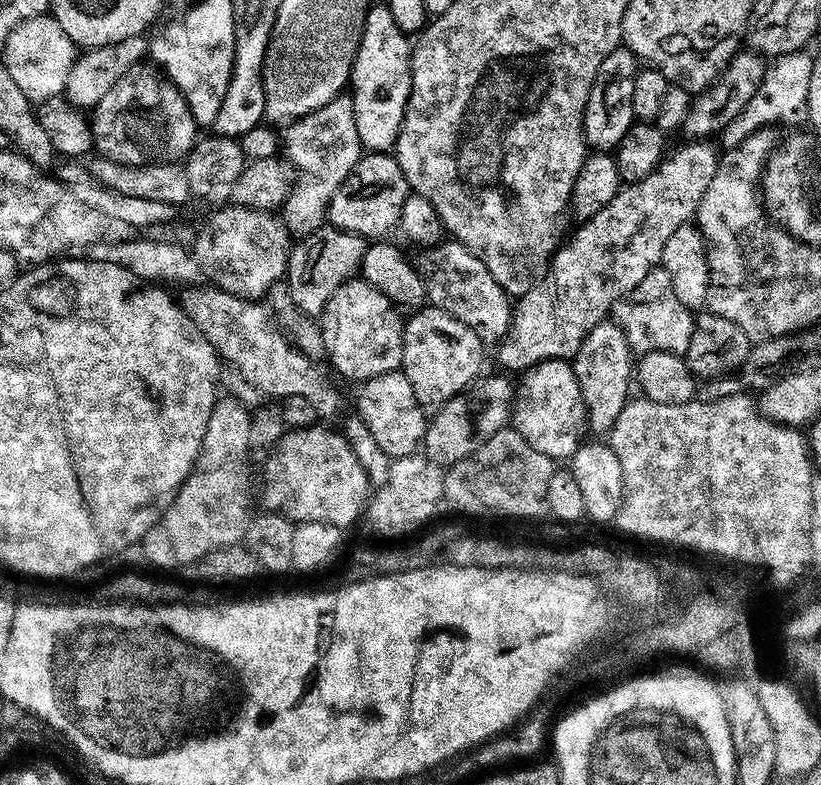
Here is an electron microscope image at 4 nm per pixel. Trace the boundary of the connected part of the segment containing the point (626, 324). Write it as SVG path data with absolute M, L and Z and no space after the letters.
M659 266L652 268L650 274L646 274L638 286L634 286L634 290L614 302L610 319L622 330L630 350L637 357L651 352L669 352L675 356L687 353L696 325L693 309L685 306L682 298L674 294L674 282L670 282L670 274L666 274L666 270Z

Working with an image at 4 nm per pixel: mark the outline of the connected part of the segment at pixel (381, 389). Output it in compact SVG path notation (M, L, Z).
M397 370L395 372L387 372L386 374L378 374L374 378L363 381L359 385L359 388L360 393L356 396L356 408L360 411L357 412L358 418L362 422L366 422L371 436L374 437L374 442L378 442L378 447L389 458L413 455L423 445L424 432L428 429L429 417L414 394L414 386L410 386L410 378L406 378L404 371Z

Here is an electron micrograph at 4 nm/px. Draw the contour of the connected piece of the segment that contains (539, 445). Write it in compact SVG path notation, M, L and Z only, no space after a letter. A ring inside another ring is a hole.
M539 360L532 368L525 368L514 388L511 423L519 434L526 438L541 454L546 454L552 461L567 461L581 446L585 439L588 415L582 398L582 390L578 390L578 378L574 374L568 360Z

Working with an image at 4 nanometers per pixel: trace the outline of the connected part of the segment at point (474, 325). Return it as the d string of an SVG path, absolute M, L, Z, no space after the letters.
M451 238L425 247L414 263L424 280L426 300L431 307L458 318L462 326L470 326L485 345L495 346L508 335L512 327L514 304L504 289L494 282L494 274L464 244Z

